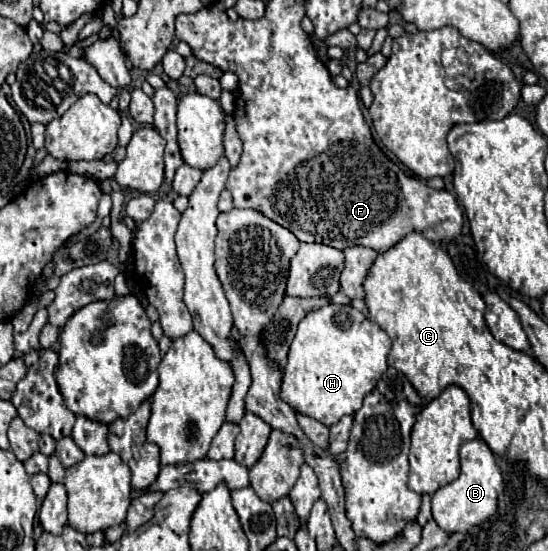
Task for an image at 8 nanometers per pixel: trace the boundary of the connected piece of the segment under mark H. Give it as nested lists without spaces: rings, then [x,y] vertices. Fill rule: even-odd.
[[[324,305],[318,311],[310,311],[298,325],[296,337],[288,351],[288,363],[282,375],[280,397],[298,413],[308,415],[322,425],[330,427],[344,415],[354,415],[362,407],[362,399],[376,387],[378,379],[388,369],[390,337],[374,325],[364,313],[352,305]]]

